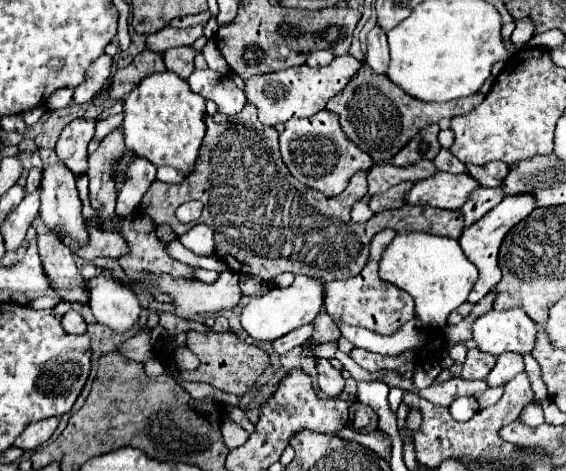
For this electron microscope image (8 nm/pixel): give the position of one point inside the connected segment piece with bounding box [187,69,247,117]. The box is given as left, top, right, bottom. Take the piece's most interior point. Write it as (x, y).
(228, 97)

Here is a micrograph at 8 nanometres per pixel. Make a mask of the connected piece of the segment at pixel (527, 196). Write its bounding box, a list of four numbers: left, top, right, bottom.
[459,193,537,303]

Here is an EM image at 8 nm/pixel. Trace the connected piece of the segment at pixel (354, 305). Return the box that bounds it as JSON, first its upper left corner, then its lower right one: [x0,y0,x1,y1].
[325,229,413,335]

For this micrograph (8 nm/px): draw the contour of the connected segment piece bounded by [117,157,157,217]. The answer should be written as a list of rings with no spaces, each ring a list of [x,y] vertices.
[[[141,157],[133,159],[129,169],[125,171],[123,189],[117,193],[117,215],[127,217],[137,209],[141,197],[149,189],[149,183],[153,183],[155,179],[155,173],[157,173],[157,167],[147,159],[141,159]]]

